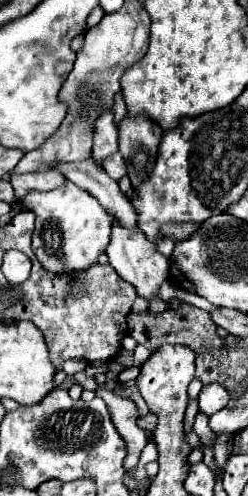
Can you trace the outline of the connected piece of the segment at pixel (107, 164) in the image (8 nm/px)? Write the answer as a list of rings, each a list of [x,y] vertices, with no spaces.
[[[114,152],[112,156],[104,158],[104,160],[100,162],[100,166],[102,166],[102,168],[106,170],[106,174],[110,174],[110,178],[114,178],[116,182],[118,182],[122,176],[126,176],[126,164],[124,164],[120,152]]]

